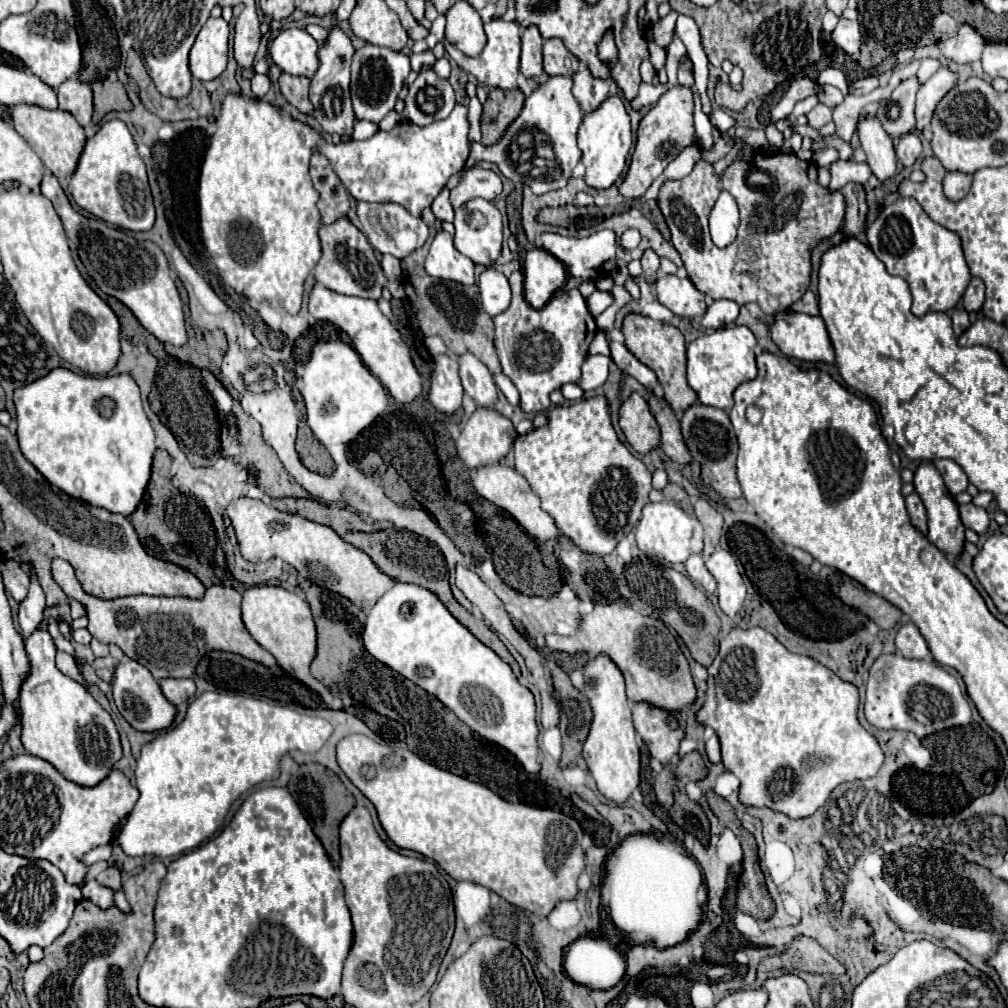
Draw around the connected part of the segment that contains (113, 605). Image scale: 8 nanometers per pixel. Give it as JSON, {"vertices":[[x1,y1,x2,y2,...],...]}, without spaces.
{"vertices":[[62,558,52,560,54,582,74,600,84,604,88,612,88,632,104,644,116,644,128,658,146,666,156,680,162,678,190,678,198,660,208,650,226,650,240,654,264,666,274,666,276,660,260,644,252,640,242,618,242,594,226,586,210,586,202,598,186,596,124,596,102,600,86,594,72,574,72,566]]}

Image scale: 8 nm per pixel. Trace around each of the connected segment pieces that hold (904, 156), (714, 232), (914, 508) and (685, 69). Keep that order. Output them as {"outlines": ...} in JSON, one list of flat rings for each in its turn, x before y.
{"outlines":[[[904,134,896,146,896,156,904,166,912,166,922,152,920,138,916,134]],[[722,192,709,216,709,231,714,244,719,248,730,245,737,236,738,206,736,200]],[[912,492,910,496,906,496,906,508,908,508,908,514,912,518,912,524,922,532,926,534,928,532,928,518,926,518,926,510,924,510,924,504,920,500,920,496,916,492]],[[680,64,678,68,678,84,692,88,694,86,694,76,692,76,692,64]]]}

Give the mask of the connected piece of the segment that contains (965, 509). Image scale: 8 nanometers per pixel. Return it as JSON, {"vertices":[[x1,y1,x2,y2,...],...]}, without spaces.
{"vertices":[[972,502,970,504,960,504,958,508,960,508,960,520,962,520,962,524,966,528,974,530,976,534,986,532,986,528,990,524,990,516,988,516,988,512,984,508,974,506]]}

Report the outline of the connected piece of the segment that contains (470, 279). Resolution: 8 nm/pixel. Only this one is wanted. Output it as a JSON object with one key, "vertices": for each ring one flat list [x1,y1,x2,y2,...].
{"vertices":[[444,230,438,232,432,240,426,258,426,272,434,278,460,282,464,286,472,286,476,282,474,262,454,248,452,236]]}

